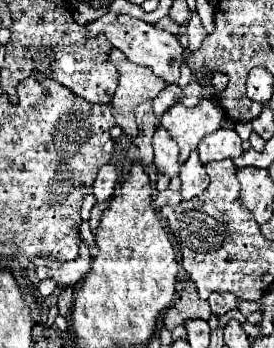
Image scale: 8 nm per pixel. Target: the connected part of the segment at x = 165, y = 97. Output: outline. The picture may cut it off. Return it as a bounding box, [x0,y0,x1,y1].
[154,85,184,117]

